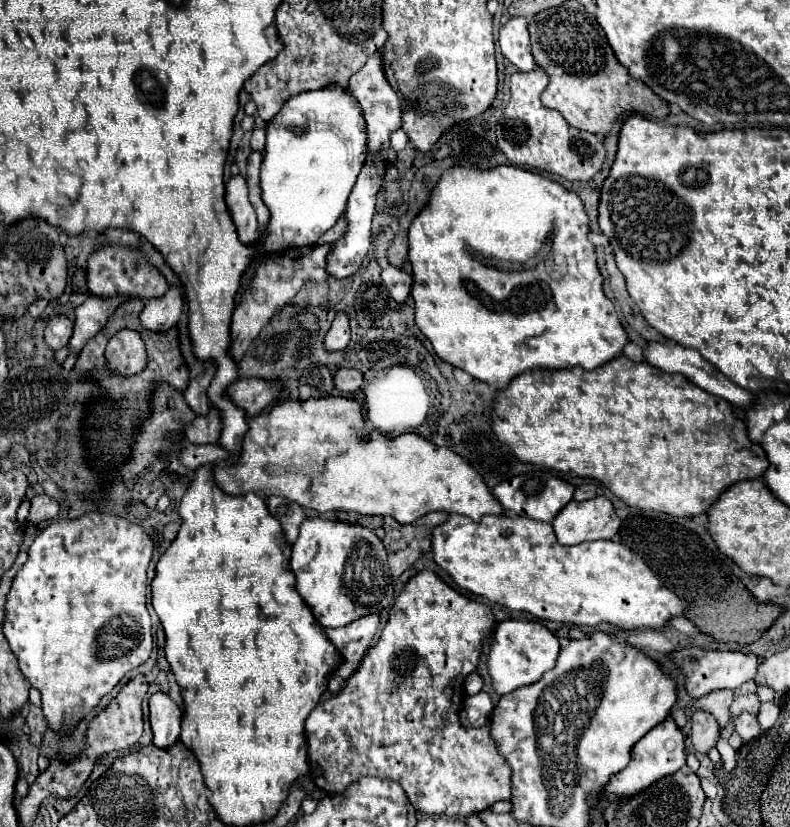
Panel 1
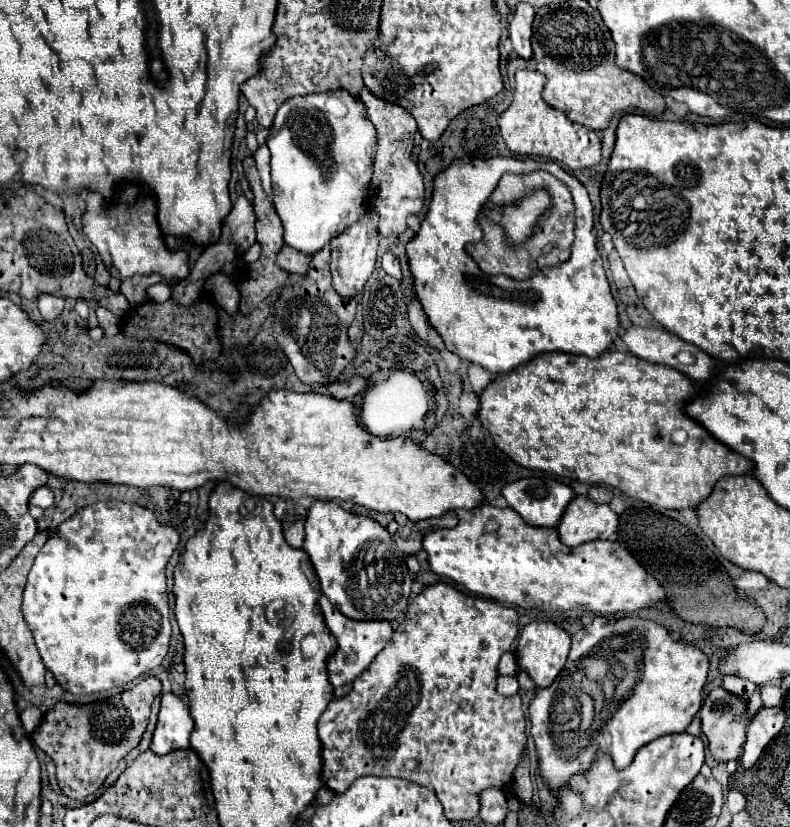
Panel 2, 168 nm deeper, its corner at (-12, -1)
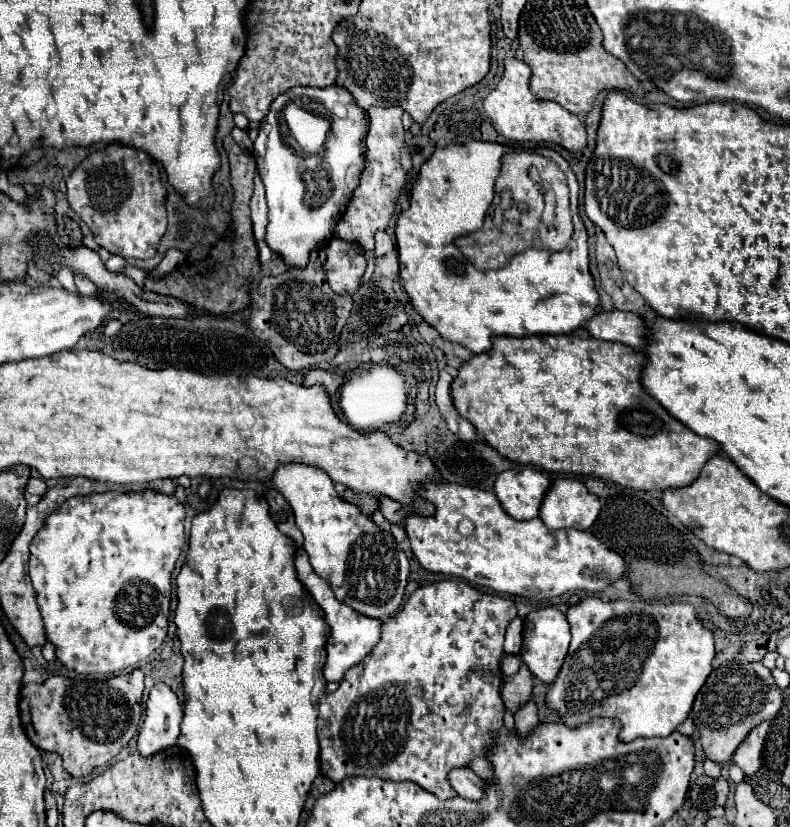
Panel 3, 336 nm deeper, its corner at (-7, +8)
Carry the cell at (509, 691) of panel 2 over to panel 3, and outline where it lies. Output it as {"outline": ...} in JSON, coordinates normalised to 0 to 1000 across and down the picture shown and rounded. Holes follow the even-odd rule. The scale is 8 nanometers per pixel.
{"outline":[[[638,792],[635,797],[635,814],[638,816],[651,816],[658,809],[661,794],[658,792]]]}

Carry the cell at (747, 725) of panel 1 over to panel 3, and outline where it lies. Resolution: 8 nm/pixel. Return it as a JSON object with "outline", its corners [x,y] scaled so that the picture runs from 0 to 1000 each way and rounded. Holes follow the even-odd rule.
{"outline":[[[967,872],[965,877],[959,877],[947,891],[944,896],[932,906],[927,920],[944,935],[944,937],[954,937],[962,927],[965,927],[965,901],[970,894],[970,886],[975,881],[975,872]]]}

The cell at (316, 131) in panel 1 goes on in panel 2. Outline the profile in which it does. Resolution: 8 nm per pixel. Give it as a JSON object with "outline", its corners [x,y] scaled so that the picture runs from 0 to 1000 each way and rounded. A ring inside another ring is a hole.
{"outline":[[[427,109],[366,119],[351,133],[338,177],[343,181],[346,247],[358,268],[363,297],[384,307],[399,307],[462,259],[477,167],[472,148],[467,148],[452,116]],[[378,162],[404,162],[404,177],[411,174],[414,198],[401,196],[396,181],[384,169],[378,172]]]}

